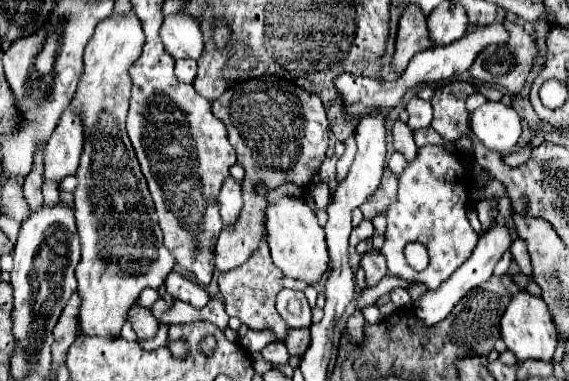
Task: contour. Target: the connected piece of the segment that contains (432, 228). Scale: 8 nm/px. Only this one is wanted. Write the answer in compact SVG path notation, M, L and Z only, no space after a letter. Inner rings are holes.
M439 145L419 149L417 159L399 175L397 201L387 207L387 233L381 251L391 275L405 281L419 281L427 285L427 289L437 289L469 259L479 239L467 221L471 183L473 173L467 173L463 159L455 151ZM409 241L421 241L429 251L429 267L421 273L411 269L403 257L403 247Z

